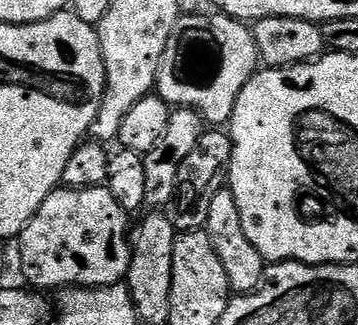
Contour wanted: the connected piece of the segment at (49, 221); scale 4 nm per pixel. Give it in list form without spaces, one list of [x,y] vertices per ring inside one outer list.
[[[107,185],[94,188],[58,188],[38,208],[38,212],[26,224],[20,233],[20,270],[29,287],[39,288],[41,291],[53,292],[61,288],[91,288],[94,286],[114,286],[123,283],[128,277],[128,265],[132,259],[130,245],[130,226],[128,230],[129,211],[114,200]]]

